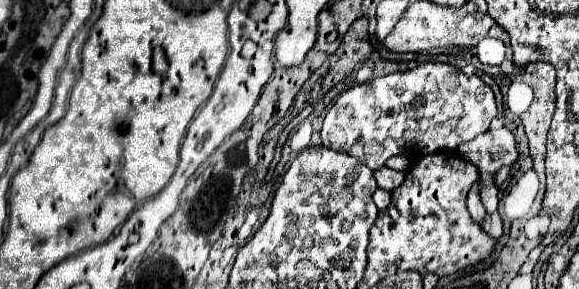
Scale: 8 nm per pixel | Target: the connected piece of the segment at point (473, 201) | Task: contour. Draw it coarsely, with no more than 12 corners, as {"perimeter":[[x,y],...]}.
{"perimeter":[[481,179],[472,186],[467,208],[474,222],[481,224],[486,216],[479,196]]}

